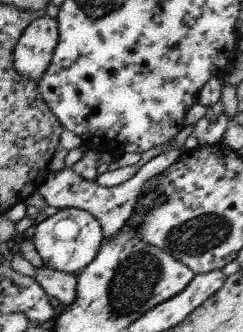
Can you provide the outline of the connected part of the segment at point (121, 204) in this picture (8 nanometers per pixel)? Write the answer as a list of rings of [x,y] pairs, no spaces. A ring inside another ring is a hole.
[[[169,149],[165,153],[160,153],[157,157],[153,157],[147,161],[137,172],[131,174],[129,177],[125,176],[124,180],[116,186],[109,188],[101,187],[93,181],[86,181],[73,173],[71,166],[65,169],[59,169],[53,175],[48,174],[44,182],[39,187],[39,195],[47,206],[53,206],[55,209],[75,208],[87,211],[89,215],[93,215],[100,225],[101,234],[104,239],[111,239],[119,233],[119,229],[125,225],[130,219],[131,211],[133,211],[134,204],[137,202],[137,195],[139,195],[141,187],[150,178],[159,176],[169,165],[178,161],[183,151],[177,149]]]

